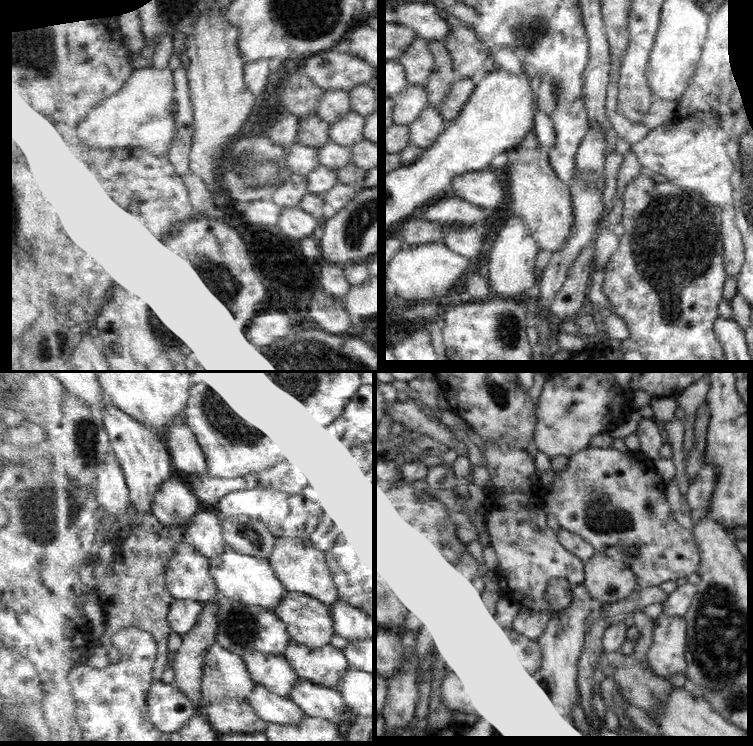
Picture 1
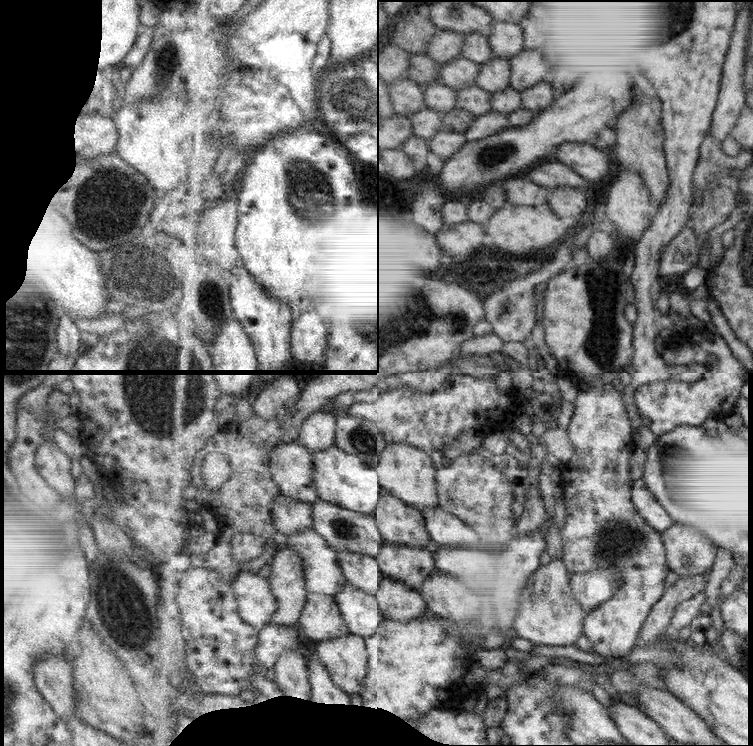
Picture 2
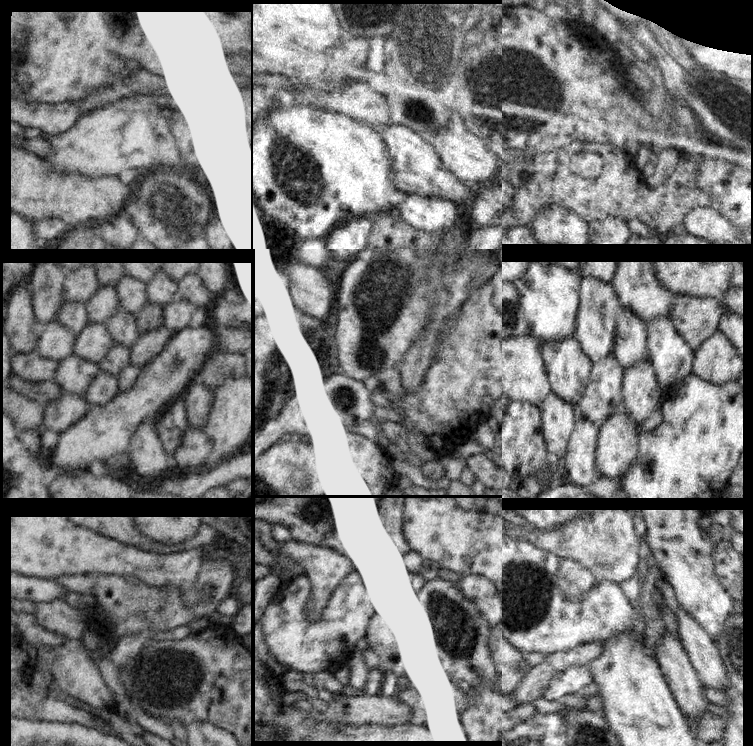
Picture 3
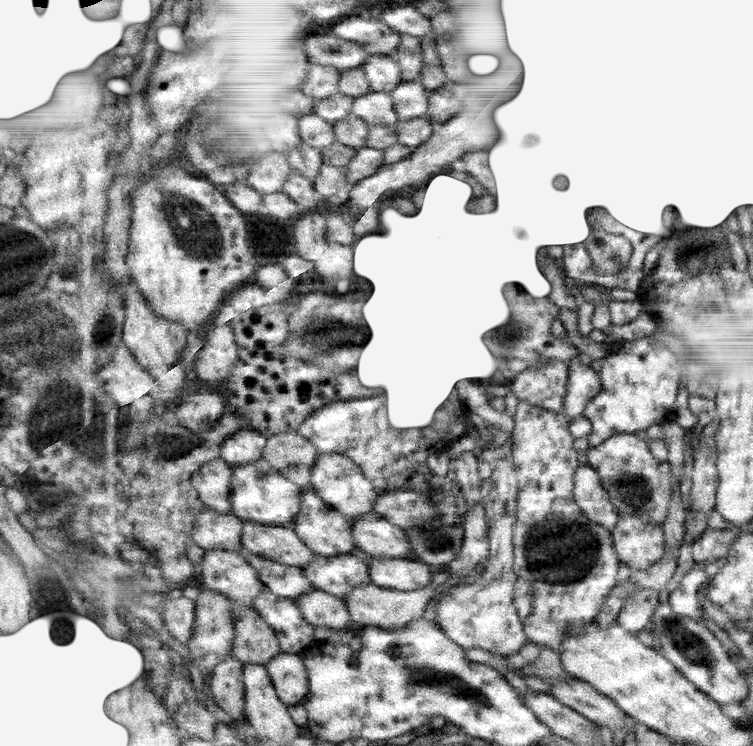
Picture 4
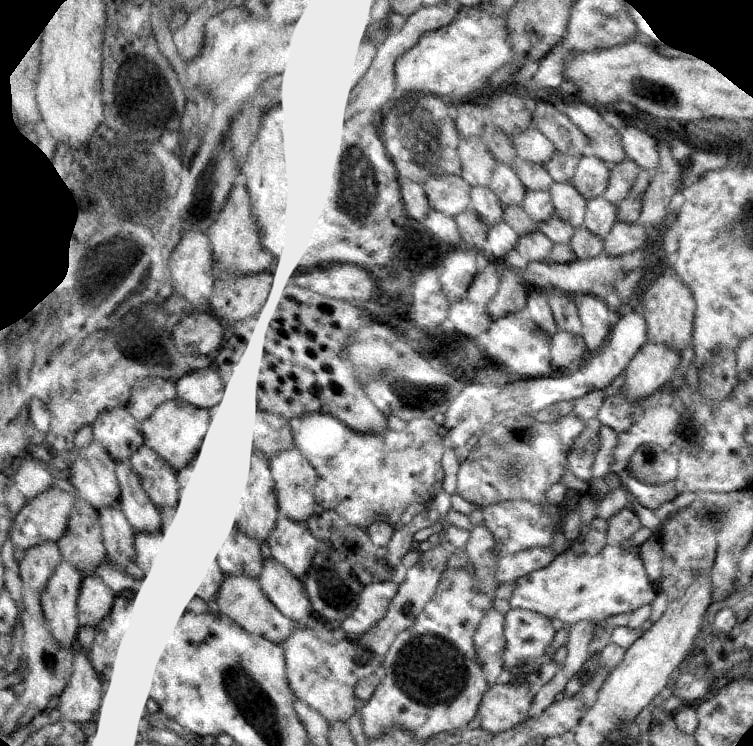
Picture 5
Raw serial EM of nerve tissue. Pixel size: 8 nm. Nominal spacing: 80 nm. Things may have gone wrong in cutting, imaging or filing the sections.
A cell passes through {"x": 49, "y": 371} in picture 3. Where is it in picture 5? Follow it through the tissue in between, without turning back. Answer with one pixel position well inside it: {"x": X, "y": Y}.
{"x": 624, "y": 177}

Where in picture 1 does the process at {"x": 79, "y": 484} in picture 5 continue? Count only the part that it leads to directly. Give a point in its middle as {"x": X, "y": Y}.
{"x": 226, "y": 678}

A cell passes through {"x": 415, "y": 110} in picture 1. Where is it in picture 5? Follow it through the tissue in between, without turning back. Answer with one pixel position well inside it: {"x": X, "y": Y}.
{"x": 601, "y": 217}

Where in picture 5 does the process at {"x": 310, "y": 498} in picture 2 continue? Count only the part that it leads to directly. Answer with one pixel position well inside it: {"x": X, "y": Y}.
{"x": 149, "y": 394}

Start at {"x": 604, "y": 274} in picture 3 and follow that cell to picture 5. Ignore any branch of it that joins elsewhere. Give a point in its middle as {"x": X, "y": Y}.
{"x": 115, "y": 431}

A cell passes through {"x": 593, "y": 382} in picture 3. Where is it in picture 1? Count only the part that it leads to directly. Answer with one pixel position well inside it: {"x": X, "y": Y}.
{"x": 326, "y": 666}

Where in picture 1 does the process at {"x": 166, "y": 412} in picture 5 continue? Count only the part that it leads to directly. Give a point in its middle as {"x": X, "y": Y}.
{"x": 252, "y": 580}

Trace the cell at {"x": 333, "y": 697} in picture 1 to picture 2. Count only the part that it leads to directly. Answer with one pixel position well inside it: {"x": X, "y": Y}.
{"x": 398, "y": 602}

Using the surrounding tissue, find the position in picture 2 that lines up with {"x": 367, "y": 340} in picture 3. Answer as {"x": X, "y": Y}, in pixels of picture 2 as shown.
{"x": 444, "y": 312}

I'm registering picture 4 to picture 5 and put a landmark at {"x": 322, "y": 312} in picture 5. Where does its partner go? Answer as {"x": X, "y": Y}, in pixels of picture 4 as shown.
{"x": 267, "y": 317}

